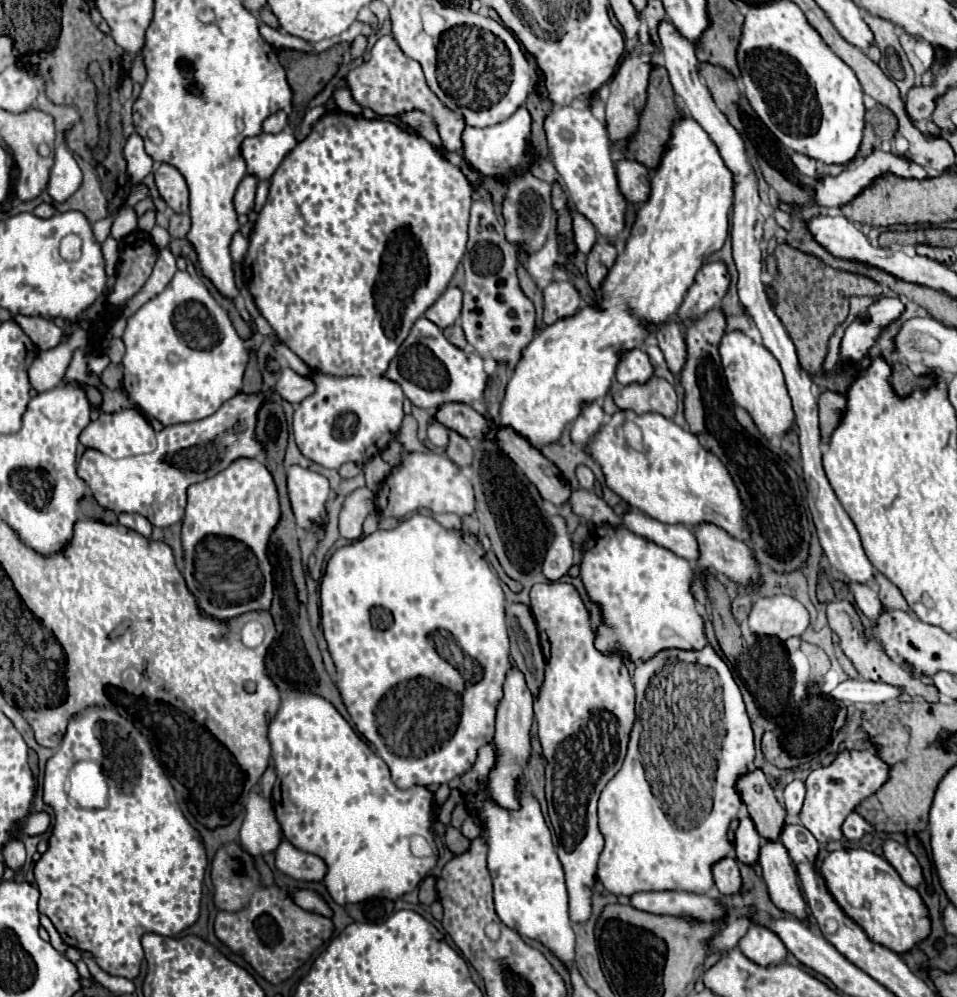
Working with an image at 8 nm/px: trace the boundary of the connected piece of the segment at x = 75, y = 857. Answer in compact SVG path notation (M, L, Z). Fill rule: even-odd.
M90 707L86 711L82 711L80 715L76 715L66 729L64 741L60 743L58 751L54 753L52 759L48 759L46 763L46 775L44 775L44 801L54 809L54 827L52 827L52 835L50 835L50 845L48 851L40 857L40 861L34 865L34 879L36 879L36 887L40 889L40 913L48 915L50 921L54 923L54 927L58 929L62 941L66 945L72 945L80 951L90 951L94 961L98 963L98 967L102 971L106 971L108 975L114 977L126 977L130 981L134 981L140 975L140 965L144 961L144 949L142 949L142 935L144 933L156 933L162 937L178 937L182 931L186 931L188 927L192 927L200 915L200 897L202 897L202 879L204 879L204 869L206 869L206 851L202 847L200 835L190 827L190 823L186 821L186 817L182 815L178 801L176 801L176 793L172 789L172 785L168 783L168 779L162 773L162 767L158 765L158 761L152 755L150 743L144 739L144 735L140 731L136 731L136 727L132 723L128 723L124 717L120 717L114 709L106 709L106 707ZM80 759L94 759L100 761L100 765L104 765L104 771L110 777L110 791L108 791L108 807L106 809L80 809L78 805L72 805L68 795L66 795L66 779L68 773L72 769L72 765Z

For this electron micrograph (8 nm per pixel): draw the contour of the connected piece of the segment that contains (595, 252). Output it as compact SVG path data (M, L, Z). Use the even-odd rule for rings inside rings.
M596 241L596 245L592 247L586 265L588 265L588 283L596 293L600 293L602 281L616 263L616 257L618 257L616 247L606 241Z

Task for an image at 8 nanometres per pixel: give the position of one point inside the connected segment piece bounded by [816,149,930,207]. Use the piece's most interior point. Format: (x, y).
(834, 191)

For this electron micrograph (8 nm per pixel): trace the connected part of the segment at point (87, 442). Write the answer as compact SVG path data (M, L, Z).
M132 407L132 409L122 409L116 413L100 413L100 417L82 431L80 443L112 459L120 459L120 457L152 453L152 449L156 449L156 431L152 429L150 419L140 409Z

